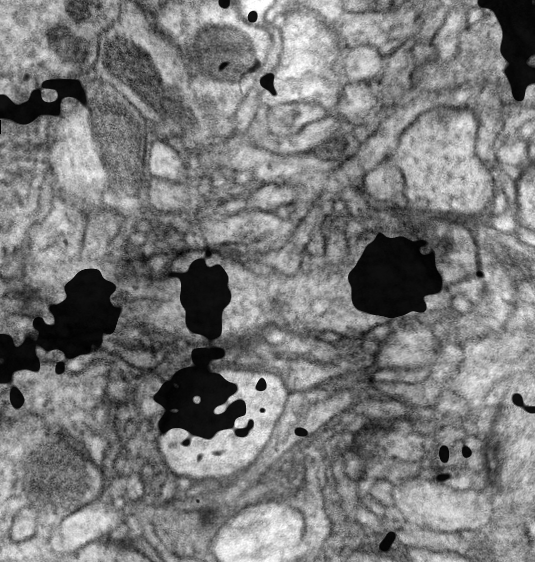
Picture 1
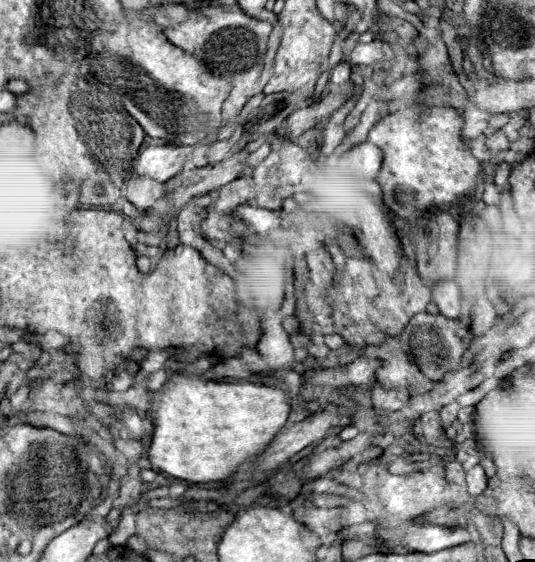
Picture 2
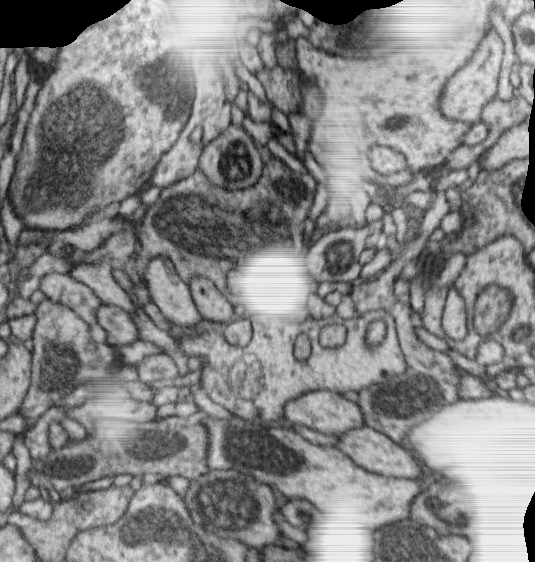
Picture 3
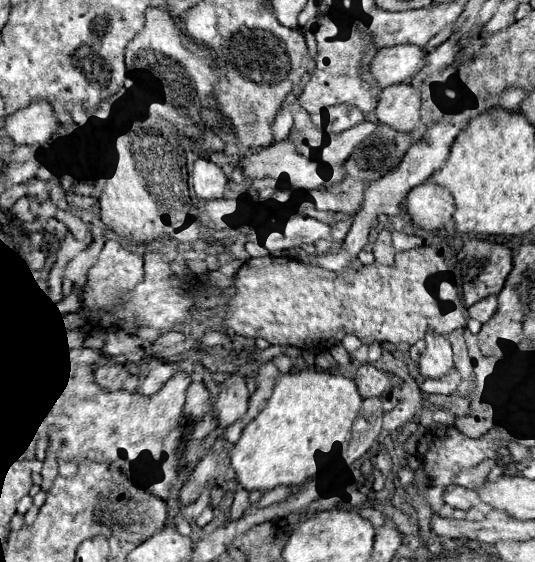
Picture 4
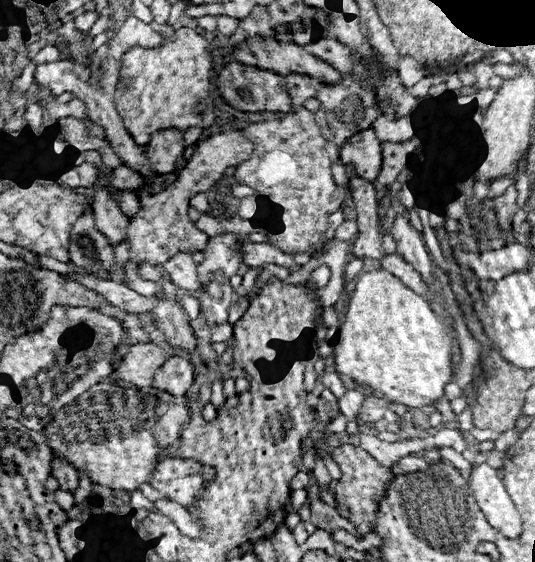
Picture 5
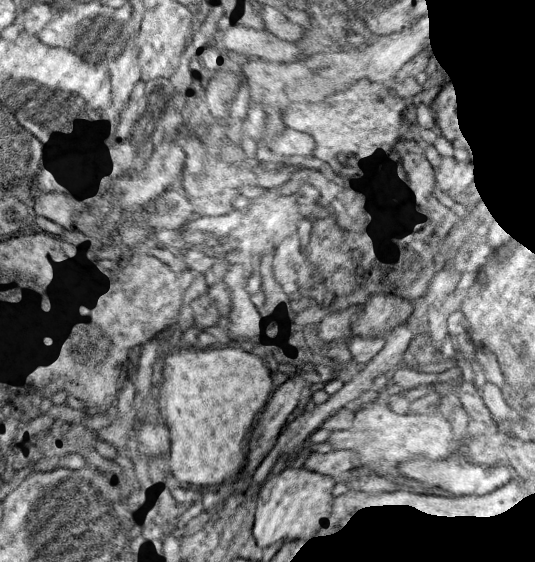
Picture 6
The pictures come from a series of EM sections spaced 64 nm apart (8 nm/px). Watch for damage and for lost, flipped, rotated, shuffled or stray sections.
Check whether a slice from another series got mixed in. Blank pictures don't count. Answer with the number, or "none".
3

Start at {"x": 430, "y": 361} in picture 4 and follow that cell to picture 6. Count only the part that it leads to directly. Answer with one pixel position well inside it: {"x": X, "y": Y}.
{"x": 381, "y": 316}

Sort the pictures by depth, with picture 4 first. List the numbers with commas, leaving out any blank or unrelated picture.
4, 1, 5, 2, 6

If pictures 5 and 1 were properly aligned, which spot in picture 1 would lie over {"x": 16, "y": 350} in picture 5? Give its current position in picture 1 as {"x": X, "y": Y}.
{"x": 174, "y": 49}

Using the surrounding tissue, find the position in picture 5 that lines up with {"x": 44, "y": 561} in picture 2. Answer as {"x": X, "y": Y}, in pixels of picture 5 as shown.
{"x": 507, "y": 533}

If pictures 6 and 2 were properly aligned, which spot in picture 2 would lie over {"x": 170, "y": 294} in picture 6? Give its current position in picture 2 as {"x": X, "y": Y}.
{"x": 197, "y": 304}

